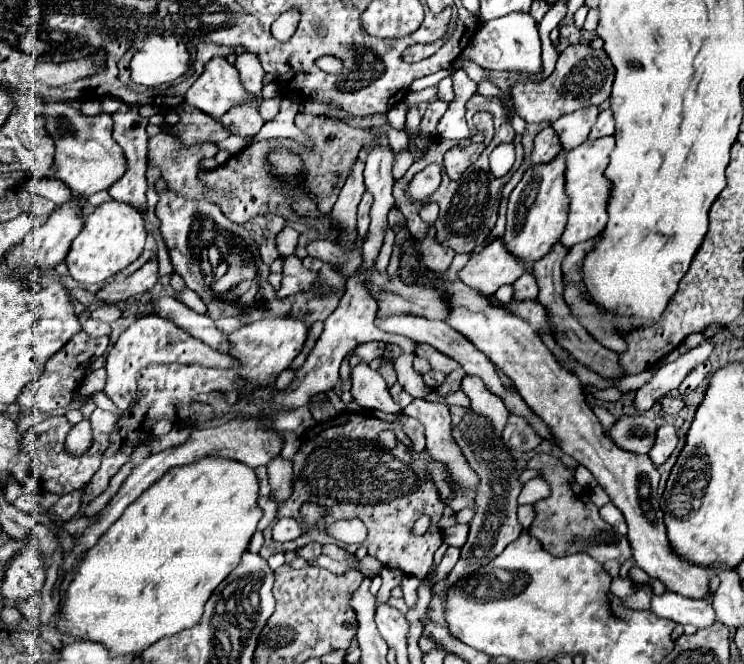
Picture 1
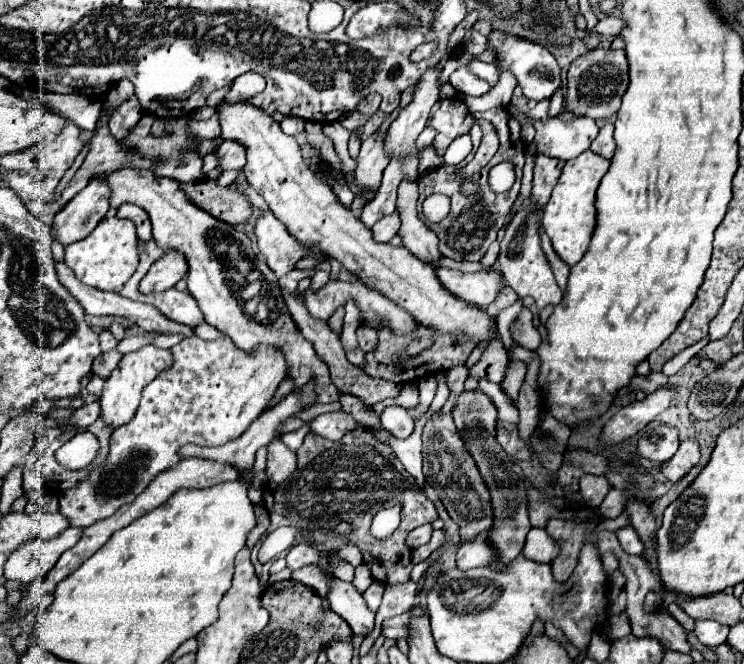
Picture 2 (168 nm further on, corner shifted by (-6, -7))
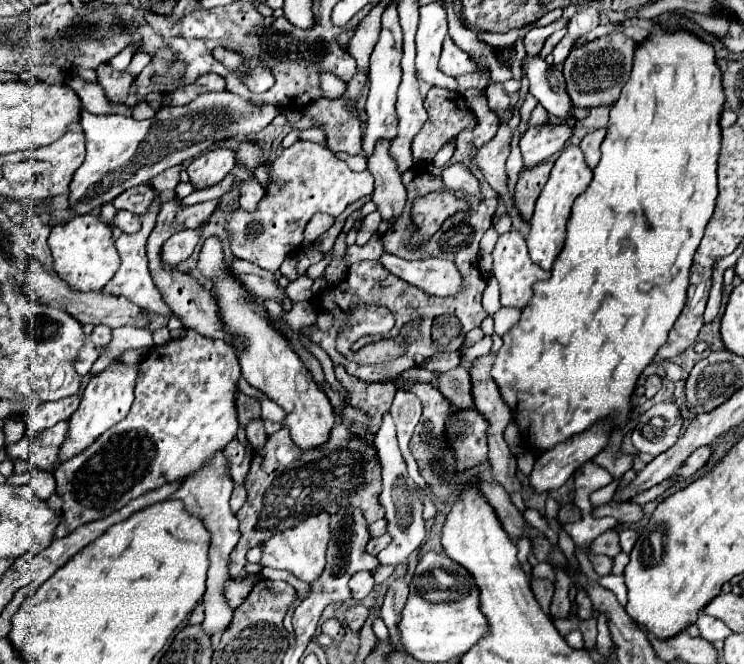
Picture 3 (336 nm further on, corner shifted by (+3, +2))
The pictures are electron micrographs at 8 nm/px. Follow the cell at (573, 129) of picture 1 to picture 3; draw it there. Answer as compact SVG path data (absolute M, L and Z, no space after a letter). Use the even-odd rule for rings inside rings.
M567 123L527 129L519 141L525 167L531 169L549 159L551 155L559 153L569 137L571 137L571 127Z

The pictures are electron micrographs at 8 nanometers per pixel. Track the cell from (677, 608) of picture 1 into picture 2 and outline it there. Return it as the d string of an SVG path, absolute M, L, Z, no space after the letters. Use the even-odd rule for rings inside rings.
M694 620L694 634L704 646L718 646L726 642L728 626L712 622L712 620Z

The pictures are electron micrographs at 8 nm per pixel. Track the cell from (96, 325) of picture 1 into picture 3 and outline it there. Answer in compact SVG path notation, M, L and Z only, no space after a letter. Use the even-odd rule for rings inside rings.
M97 325L91 333L91 341L95 343L95 347L105 347L111 341L111 329L105 325Z

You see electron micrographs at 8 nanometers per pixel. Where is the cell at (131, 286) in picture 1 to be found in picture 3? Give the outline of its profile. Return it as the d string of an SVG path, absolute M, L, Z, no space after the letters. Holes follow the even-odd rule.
M183 229L175 235L171 235L169 241L165 241L161 257L167 265L179 265L181 261L185 261L197 247L199 243L199 231L197 229Z

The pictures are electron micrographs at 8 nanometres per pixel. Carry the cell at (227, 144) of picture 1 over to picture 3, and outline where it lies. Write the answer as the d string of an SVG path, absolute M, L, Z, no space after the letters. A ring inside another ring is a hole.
M179 165L179 167L173 167L173 169L169 169L169 171L163 171L161 175L153 177L147 185L151 185L153 191L157 191L157 193L173 191L173 189L177 187L177 183L179 183L179 171L181 171L181 169L183 169L183 167Z

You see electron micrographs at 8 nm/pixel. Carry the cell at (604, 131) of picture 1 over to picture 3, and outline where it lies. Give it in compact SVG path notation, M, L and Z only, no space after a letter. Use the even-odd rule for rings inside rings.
M597 129L597 131L589 133L589 135L585 135L585 139L579 145L583 155L585 155L585 163L587 163L589 169L595 169L595 165L599 163L599 157L601 157L599 147L601 147L603 139L605 139L605 129Z

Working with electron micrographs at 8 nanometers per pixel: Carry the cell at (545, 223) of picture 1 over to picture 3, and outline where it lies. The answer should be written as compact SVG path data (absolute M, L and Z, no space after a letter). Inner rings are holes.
M509 231L503 233L493 249L493 275L499 281L501 287L501 307L513 307L513 309L523 309L529 299L533 297L533 289L531 285L535 281L541 279L549 279L549 271L543 271L541 267L537 267L529 253L527 253L527 245L525 245L525 237L519 231Z

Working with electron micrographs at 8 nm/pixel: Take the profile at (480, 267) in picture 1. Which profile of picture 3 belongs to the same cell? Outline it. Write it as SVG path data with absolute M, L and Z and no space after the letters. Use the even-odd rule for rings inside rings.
M383 253L379 263L393 273L395 277L403 279L405 283L421 289L427 295L445 297L455 295L461 291L463 279L457 267L449 259L423 259L423 261L405 261L395 255Z

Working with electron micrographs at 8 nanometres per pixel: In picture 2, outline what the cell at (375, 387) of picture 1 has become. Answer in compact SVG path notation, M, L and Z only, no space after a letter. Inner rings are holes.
M404 406L384 408L380 418L382 418L382 426L396 438L408 438L414 430L414 420L412 420L408 408L404 408Z

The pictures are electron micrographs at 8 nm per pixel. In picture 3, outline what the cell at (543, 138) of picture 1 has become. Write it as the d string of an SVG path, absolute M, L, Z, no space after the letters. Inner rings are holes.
M545 161L541 165L533 167L533 169L523 169L521 175L519 175L519 181L517 181L517 187L515 187L515 209L519 211L519 215L527 223L531 221L535 201L537 201L541 189L545 187L545 183L547 183L551 167L553 165Z

